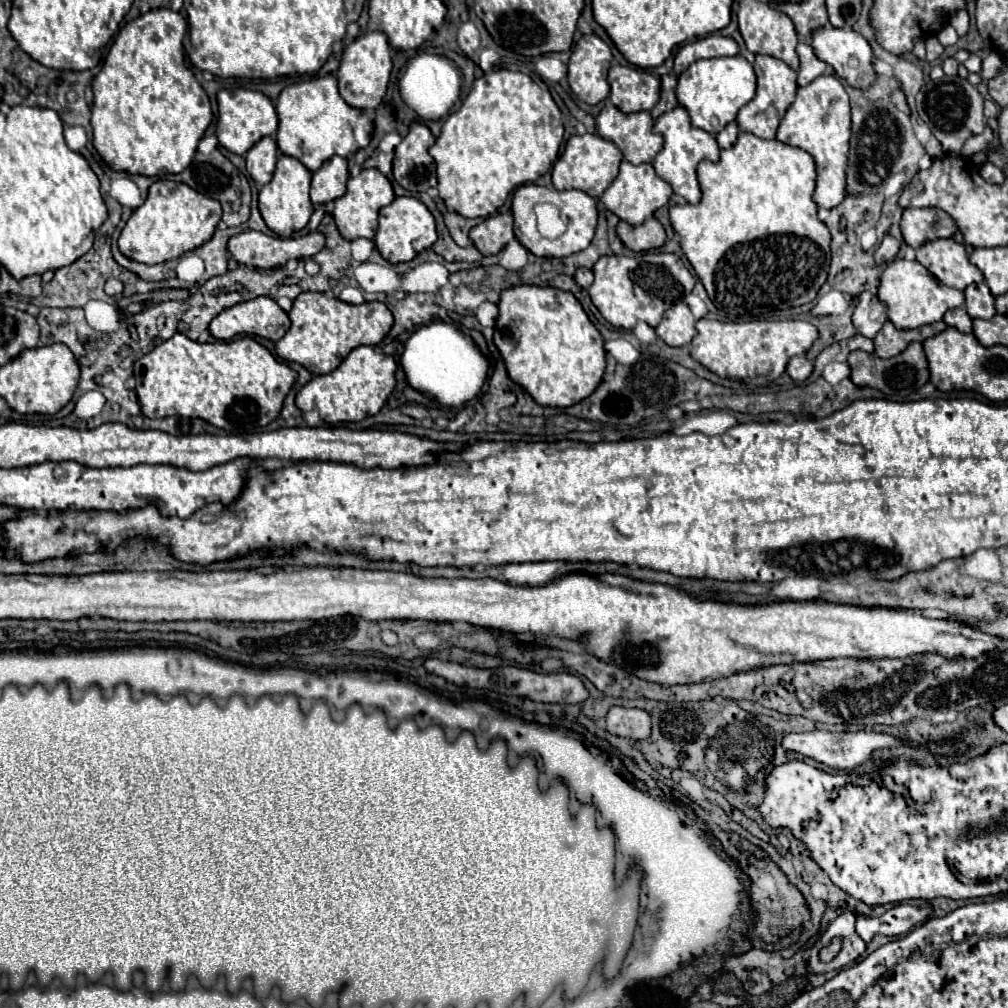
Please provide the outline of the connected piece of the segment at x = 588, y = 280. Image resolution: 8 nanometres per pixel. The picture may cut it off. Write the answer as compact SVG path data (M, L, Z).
M578 268L578 270L576 270L576 274L574 274L574 280L576 280L576 284L578 284L578 286L588 288L588 286L592 284L592 280L594 280L592 270L588 270L588 268Z

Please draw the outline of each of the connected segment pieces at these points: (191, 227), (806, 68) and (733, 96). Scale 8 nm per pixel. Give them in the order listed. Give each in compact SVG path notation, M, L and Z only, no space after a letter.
M158 180L150 186L146 202L132 212L120 238L118 248L126 258L142 264L160 264L190 252L208 242L220 222L222 208L218 200L212 200L186 184L172 180Z
M800 42L796 48L798 56L800 56L800 68L798 68L798 86L806 86L810 84L814 78L818 78L820 74L824 74L826 64L822 60L816 58L814 50L810 44Z
M722 56L692 62L688 70L678 76L676 96L688 110L694 128L702 128L716 136L728 122L732 122L738 110L748 104L756 94L756 74L752 64L744 56Z

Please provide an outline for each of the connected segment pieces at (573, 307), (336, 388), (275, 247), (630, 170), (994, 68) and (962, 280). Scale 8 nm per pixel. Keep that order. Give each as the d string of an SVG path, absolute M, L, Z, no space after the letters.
M514 286L500 294L500 316L494 326L494 344L500 350L508 376L520 384L538 404L568 408L590 396L602 380L606 368L604 340L590 322L580 302L570 294L552 286Z
M358 346L354 348L342 364L330 374L314 376L306 386L302 386L296 394L296 406L302 412L318 410L320 420L326 424L338 422L360 422L366 416L374 416L384 406L386 398L396 386L396 362L392 356L382 354L374 346Z
M246 230L228 240L228 250L240 264L254 268L274 268L284 266L294 258L310 258L318 254L324 244L326 238L320 232L300 238L274 238L256 230Z
M622 160L622 166L620 166L620 174L616 176L616 180L610 184L610 188L602 194L602 202L604 206L614 212L620 220L632 224L632 226L638 226L642 224L648 216L652 216L658 208L662 208L664 204L668 204L672 196L672 188L666 180L662 180L652 164L630 164L628 160Z
M990 52L990 54L984 56L984 60L982 60L982 72L980 72L982 80L994 78L994 76L1000 72L1000 68L1002 68L1002 58L1000 58L1000 54Z
M952 238L926 242L916 250L916 260L926 266L942 284L964 290L970 284L982 282L982 272L970 264L966 248Z

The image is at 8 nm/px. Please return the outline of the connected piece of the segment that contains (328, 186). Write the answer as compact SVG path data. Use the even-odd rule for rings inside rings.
M332 156L320 170L312 174L310 200L314 204L326 204L346 194L348 180L348 164L342 156Z

